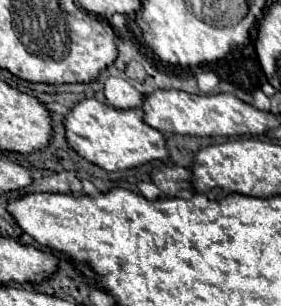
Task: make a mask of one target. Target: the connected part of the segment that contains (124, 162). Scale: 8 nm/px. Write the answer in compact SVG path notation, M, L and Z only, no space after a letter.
M85 98L77 102L67 116L63 116L63 126L69 146L81 158L97 164L103 170L127 170L151 160L167 160L169 156L163 134L143 122L141 108L119 110L109 104L101 104L95 98Z

